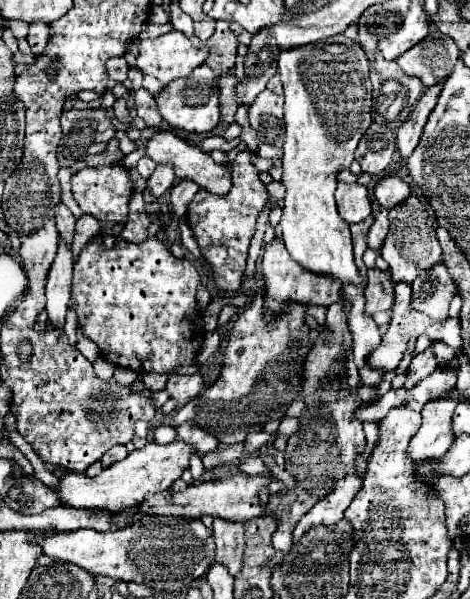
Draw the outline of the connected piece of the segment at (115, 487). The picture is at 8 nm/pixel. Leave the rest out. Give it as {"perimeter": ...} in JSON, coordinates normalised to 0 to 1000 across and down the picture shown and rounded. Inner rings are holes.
{"perimeter":[[[374,733],[357,743],[340,743],[332,736],[311,740],[302,750],[285,750],[268,766],[243,773],[221,783],[204,796],[187,796],[174,790],[140,790],[128,796],[128,833],[162,850],[234,850],[260,853],[281,846],[289,833],[306,833],[311,823],[336,823],[362,816],[362,810],[387,796],[387,786],[400,783],[400,770],[417,756],[417,750],[387,733]]]}

